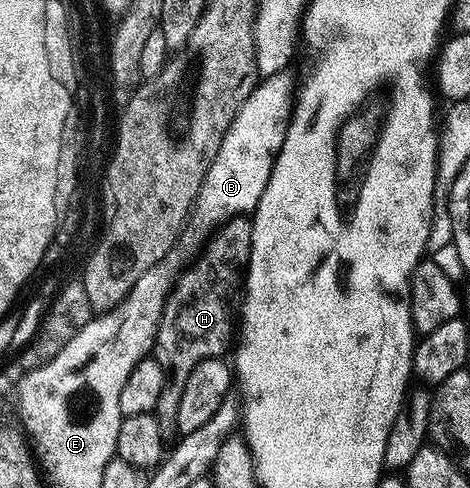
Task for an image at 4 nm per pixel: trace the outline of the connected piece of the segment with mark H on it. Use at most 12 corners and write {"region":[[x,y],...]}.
{"region":[[251,221],[219,226],[167,297],[154,412],[176,436],[193,367],[232,348]]}

